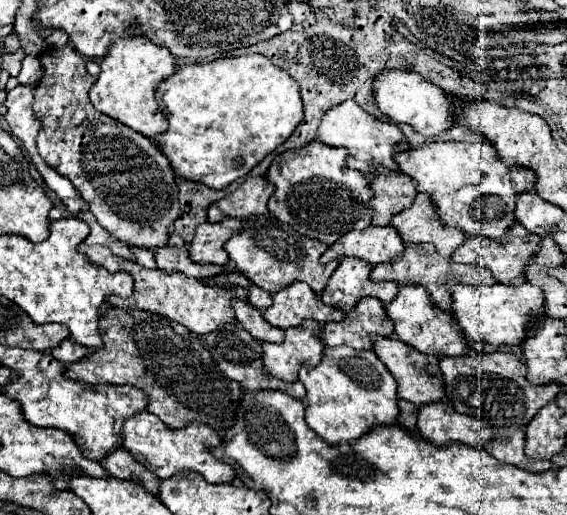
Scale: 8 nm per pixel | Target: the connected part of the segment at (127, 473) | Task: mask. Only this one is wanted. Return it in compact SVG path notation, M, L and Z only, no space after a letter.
M117 448L111 454L107 454L105 458L101 458L99 462L109 476L115 478L137 478L143 482L145 490L149 490L151 494L157 494L157 476L151 474L149 470L145 470L145 466L141 466L125 448Z

